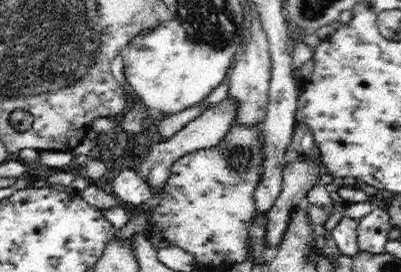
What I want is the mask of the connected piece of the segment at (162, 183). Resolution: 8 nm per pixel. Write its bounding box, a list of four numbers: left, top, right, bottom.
[139,99,236,189]

